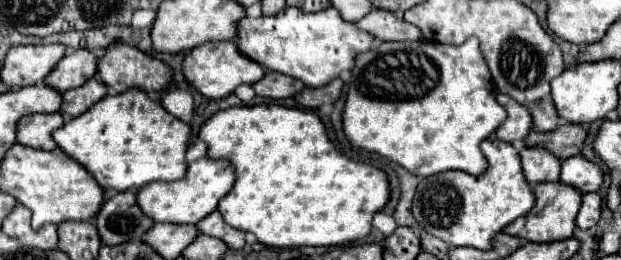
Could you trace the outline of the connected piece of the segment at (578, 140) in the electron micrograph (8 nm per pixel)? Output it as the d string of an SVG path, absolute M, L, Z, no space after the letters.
M565 122L555 132L547 132L547 134L531 132L531 138L527 138L525 144L527 146L543 146L549 152L553 152L555 156L559 156L561 160L565 160L565 158L581 154L585 138L587 138L587 130L583 126Z

